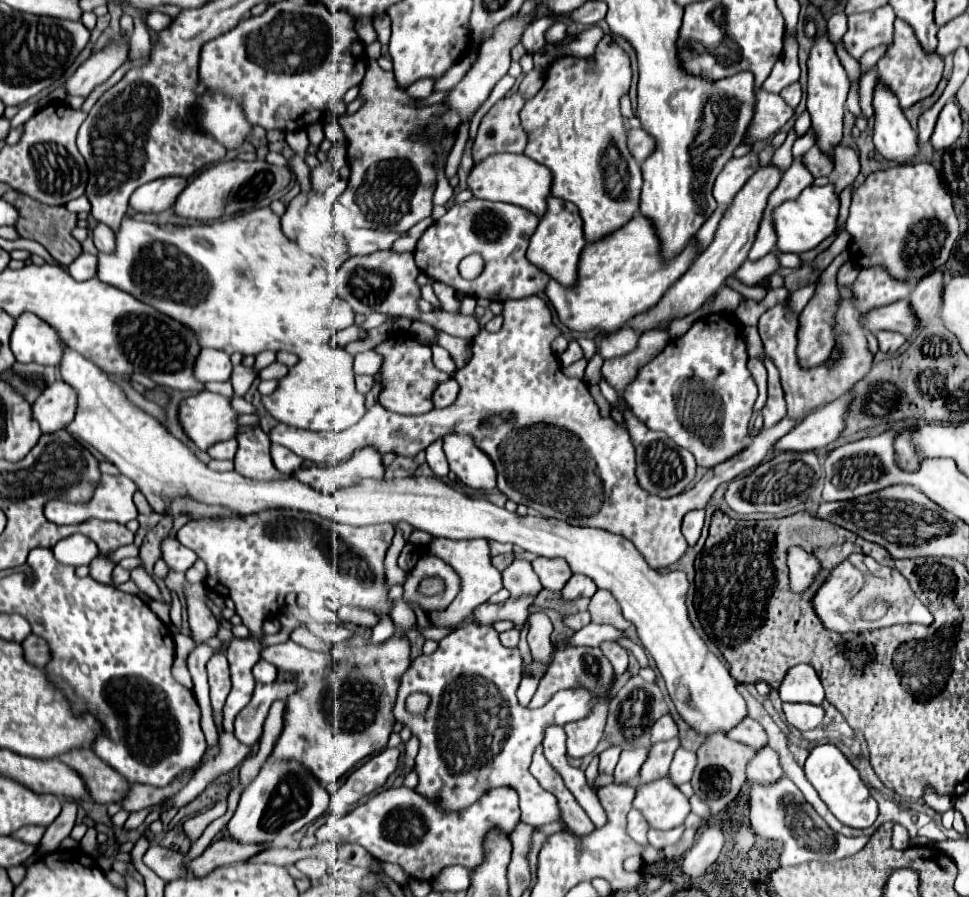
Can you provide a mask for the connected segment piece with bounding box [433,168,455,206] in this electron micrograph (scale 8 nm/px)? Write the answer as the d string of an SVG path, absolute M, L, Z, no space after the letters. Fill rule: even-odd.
M441 168L441 174L439 174L439 180L437 180L437 190L435 190L433 202L439 204L439 206L445 206L453 196L455 196L455 190L453 190L453 186L447 182L445 172L443 172L443 168Z

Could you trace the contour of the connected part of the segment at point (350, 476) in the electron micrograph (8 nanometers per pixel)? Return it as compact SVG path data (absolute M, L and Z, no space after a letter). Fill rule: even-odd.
M367 446L367 450L357 450L355 456L351 456L349 460L345 460L341 464L335 464L333 468L329 468L329 466L301 468L295 472L295 478L299 478L301 482L305 482L305 484L309 484L321 492L335 492L341 486L351 486L351 484L359 482L361 478L383 478L383 472L385 472L385 466L383 466L379 452L371 450L371 446Z

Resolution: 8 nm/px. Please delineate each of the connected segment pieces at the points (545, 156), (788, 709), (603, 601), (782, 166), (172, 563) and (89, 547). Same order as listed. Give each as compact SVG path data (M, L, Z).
M605 34L595 50L595 64L593 64L595 68L589 70L585 60L581 64L585 70L571 70L573 86L563 86L563 58L555 60L549 66L549 74L545 72L543 88L531 100L527 100L521 110L521 126L529 136L525 154L535 162L547 166L553 174L551 194L573 202L583 218L585 240L599 242L599 238L613 234L615 230L619 230L619 226L627 224L637 214L643 178L639 164L627 150L625 126L619 112L619 98L627 94L631 86L629 56L625 54L623 48L615 44L613 36Z
M783 702L783 714L787 718L787 724L805 732L813 730L823 719L823 708L815 704L791 704Z
M597 590L595 592L595 596L591 598L591 604L589 604L589 614L591 614L591 622L595 622L595 624L611 624L621 632L625 632L631 626L623 618L623 614L619 610L619 604L613 598L613 594L607 592L607 590Z
M789 130L787 140L783 142L783 146L775 150L773 164L775 164L781 172L787 172L787 170L789 170L789 166L791 166L791 162L793 162L793 156L791 156L791 146L793 146L795 138L797 138L797 136L795 136L795 132L793 132L793 130Z
M165 538L161 550L163 550L161 558L167 562L167 566L179 572L187 572L197 560L197 554L191 548L185 548L183 544L179 544L179 540Z
M73 534L65 540L61 540L53 548L53 554L61 564L71 564L71 566L85 564L87 566L99 554L99 548L95 546L95 542L91 542L91 538L81 536L81 534Z

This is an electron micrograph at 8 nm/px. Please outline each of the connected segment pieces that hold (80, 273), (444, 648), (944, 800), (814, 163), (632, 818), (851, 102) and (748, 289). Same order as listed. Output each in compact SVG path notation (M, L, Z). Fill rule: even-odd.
M81 254L67 270L69 270L69 274L75 280L89 280L97 272L97 256L93 256L93 254Z
M467 622L455 628L455 632L451 632L449 636L445 636L439 642L439 648L431 656L423 654L411 662L411 666L401 678L401 688L397 694L397 704L393 714L399 722L403 722L403 726L409 726L411 732L421 740L419 754L415 758L415 772L419 774L419 784L415 790L429 798L435 798L445 810L463 810L471 806L475 800L479 800L491 788L511 786L519 792L523 822L529 822L533 826L559 822L563 830L571 832L561 818L561 810L559 810L559 802L555 800L555 794L541 788L541 784L531 776L529 758L533 756L535 748L543 742L547 726L565 726L567 722L575 722L587 716L589 692L561 690L551 698L551 704L539 710L521 708L515 696L517 684L521 682L521 666L523 660L517 648L505 648L499 642L499 634L495 632L495 628L477 626L473 622ZM415 692L427 692L431 696L431 706L427 708L425 714L411 714L405 708L407 696Z
M931 786L925 788L925 792L923 792L923 802L925 802L929 808L933 808L935 812L939 812L939 814L947 812L949 808L953 808L953 798L947 796L947 794L939 794L939 792L937 792L935 788L931 788Z
M813 146L805 156L803 156L803 164L807 166L807 170L813 174L813 178L817 176L829 176L833 166L829 162L829 158L825 154L821 154L821 150L817 146Z
M633 810L633 812L629 812L629 824L627 824L627 832L629 832L629 836L637 842L637 844L641 844L641 846L647 846L649 844L649 840L647 840L647 830L649 830L649 826L647 826L647 820L643 818L643 814L639 814L639 810Z
M853 84L853 86L851 86L851 90L849 90L849 98L847 98L847 110L849 110L851 114L855 114L855 116L863 116L861 106L859 106L859 100L857 100L857 84Z
M727 280L727 286L735 288L739 294L743 294L743 296L747 296L749 300L755 300L755 302L761 302L761 300L765 298L765 294L767 294L767 290L763 290L763 288L759 288L759 286L743 286L743 284L737 282L737 280Z

